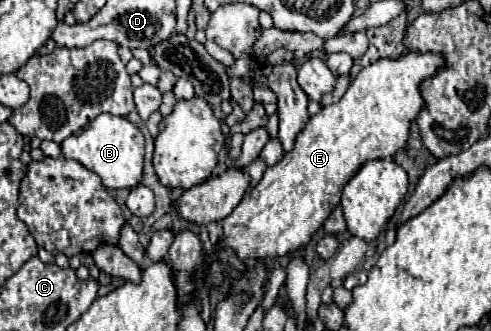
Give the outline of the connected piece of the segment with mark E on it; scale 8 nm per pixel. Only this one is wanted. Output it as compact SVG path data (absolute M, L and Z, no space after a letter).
M405 52L397 58L379 58L377 62L365 66L359 76L349 84L347 92L337 104L325 106L319 114L315 114L307 126L297 136L295 148L283 156L283 160L275 166L269 166L261 178L261 182L251 188L239 206L223 220L223 236L221 244L231 248L241 260L245 258L261 258L265 260L275 256L285 256L291 250L305 246L313 232L325 222L331 214L333 206L339 204L341 192L345 184L357 174L357 170L367 160L389 158L405 148L411 120L415 122L417 114L425 106L421 96L421 84L427 78L433 78L439 70L445 68L445 56L441 52Z

